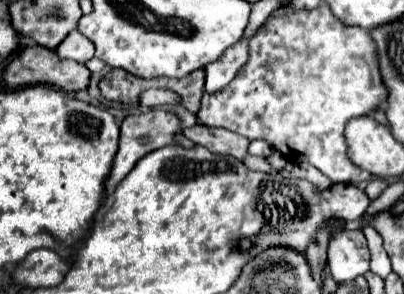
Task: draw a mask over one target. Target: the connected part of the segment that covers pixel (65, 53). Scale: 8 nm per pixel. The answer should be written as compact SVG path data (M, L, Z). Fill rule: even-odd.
M74 30L64 38L64 42L60 42L60 46L56 48L56 54L60 58L86 64L88 60L94 58L94 44L86 36L82 36L78 30Z

